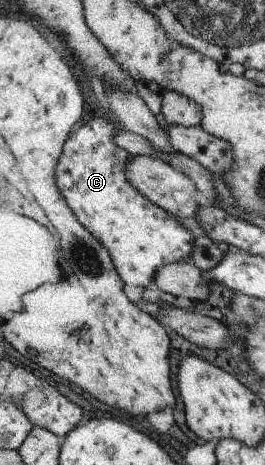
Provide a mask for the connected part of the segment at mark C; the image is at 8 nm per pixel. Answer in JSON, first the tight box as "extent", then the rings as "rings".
{"extent":[58,114,193,287],"rings":[[[111,114],[106,118],[94,118],[86,125],[79,125],[80,128],[68,139],[60,159],[58,182],[67,197],[68,204],[79,216],[80,222],[108,247],[108,252],[112,252],[112,256],[116,256],[115,269],[124,284],[145,287],[153,284],[156,272],[163,264],[191,260],[193,237],[169,212],[149,201],[130,184],[128,164],[132,160],[132,154],[116,144],[115,136],[119,134],[117,126],[118,123],[113,120]]]}

